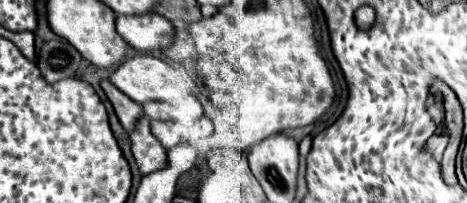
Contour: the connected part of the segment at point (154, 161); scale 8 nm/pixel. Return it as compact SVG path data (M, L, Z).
M142 115L136 127L130 131L130 149L132 149L132 155L136 159L136 165L142 177L152 171L168 167L166 149L150 133L150 121L146 119L146 115Z

